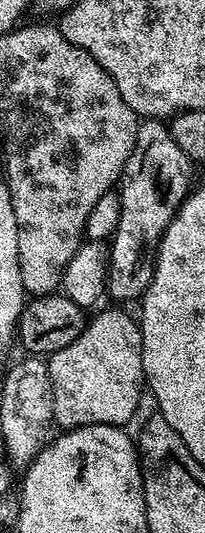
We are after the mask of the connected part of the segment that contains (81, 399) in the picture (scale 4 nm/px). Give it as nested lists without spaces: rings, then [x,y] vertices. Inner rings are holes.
[[[104,310],[87,323],[84,331],[68,347],[54,351],[47,359],[52,391],[54,392],[55,425],[60,428],[77,426],[123,427],[140,406],[140,393],[146,390],[142,368],[142,332],[139,321],[124,310]]]

